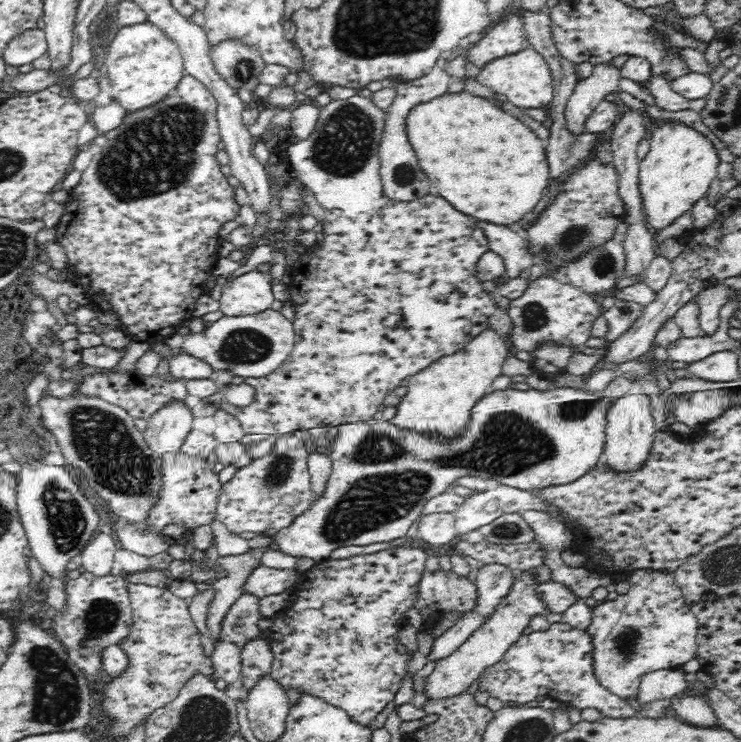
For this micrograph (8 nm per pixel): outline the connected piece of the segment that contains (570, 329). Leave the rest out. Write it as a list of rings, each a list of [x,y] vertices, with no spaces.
[[[544,275],[529,281],[526,292],[509,303],[508,316],[512,319],[513,332],[507,338],[510,346],[524,352],[534,352],[546,342],[559,346],[579,347],[592,338],[592,324],[602,314],[600,298],[582,292],[570,284],[560,284],[558,280]]]

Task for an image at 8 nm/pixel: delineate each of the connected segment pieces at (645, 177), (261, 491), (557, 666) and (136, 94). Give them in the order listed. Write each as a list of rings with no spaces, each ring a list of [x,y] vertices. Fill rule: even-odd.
[[[666,121],[652,132],[649,143],[650,152],[639,165],[639,190],[643,200],[643,213],[648,220],[647,226],[655,234],[670,226],[680,216],[688,214],[700,198],[707,195],[710,184],[717,178],[718,163],[721,161],[716,148],[705,135],[681,122]]]
[[[293,434],[277,437],[274,448],[264,456],[255,457],[252,464],[239,468],[236,474],[221,488],[217,498],[216,518],[226,525],[232,534],[256,532],[271,537],[282,528],[286,528],[296,517],[299,517],[313,501],[310,471],[308,471],[308,445],[302,444]]]
[[[565,623],[551,624],[545,632],[532,632],[517,641],[495,666],[480,674],[478,691],[486,691],[503,703],[522,706],[543,698],[566,702],[577,709],[597,708],[602,717],[621,719],[637,716],[626,701],[604,689],[592,666],[594,644],[587,631]]]
[[[149,20],[142,24],[120,27],[104,58],[98,78],[99,88],[125,108],[127,113],[166,100],[185,74],[179,46]]]

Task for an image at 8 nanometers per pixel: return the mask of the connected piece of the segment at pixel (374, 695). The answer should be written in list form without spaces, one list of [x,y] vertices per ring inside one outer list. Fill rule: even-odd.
[[[402,546],[393,549],[385,549],[373,554],[356,555],[345,559],[325,559],[316,562],[316,564],[307,571],[299,574],[296,583],[297,598],[294,602],[282,609],[273,617],[272,626],[262,632],[261,636],[270,643],[274,662],[271,669],[271,677],[276,680],[276,683],[287,691],[289,689],[297,690],[299,693],[314,696],[322,699],[324,703],[332,705],[332,707],[341,708],[346,714],[358,724],[368,726],[370,722],[386,708],[389,702],[395,700],[396,694],[402,684],[402,679],[407,673],[408,655],[398,654],[398,640],[396,634],[398,630],[408,624],[404,614],[409,608],[414,606],[414,602],[418,600],[418,584],[422,578],[422,572],[425,570],[425,562],[427,560],[426,551],[417,549],[416,547]]]

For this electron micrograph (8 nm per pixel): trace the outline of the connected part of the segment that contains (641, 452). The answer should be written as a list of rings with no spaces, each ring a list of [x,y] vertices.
[[[626,394],[614,399],[607,412],[605,427],[605,447],[603,456],[606,457],[606,466],[616,472],[634,472],[638,470],[650,456],[656,426],[652,415],[652,407],[647,394]]]

